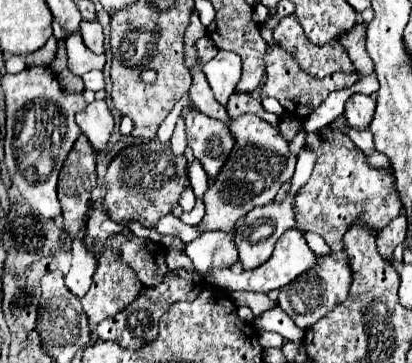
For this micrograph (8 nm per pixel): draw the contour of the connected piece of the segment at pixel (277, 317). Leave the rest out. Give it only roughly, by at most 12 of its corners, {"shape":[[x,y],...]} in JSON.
{"shape":[[279,310],[265,312],[257,330],[273,330],[289,342],[301,342],[303,330]]}

